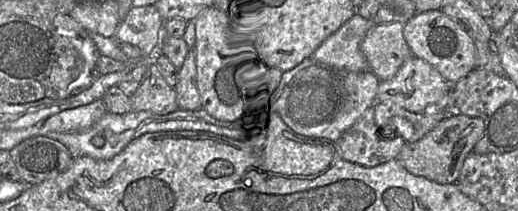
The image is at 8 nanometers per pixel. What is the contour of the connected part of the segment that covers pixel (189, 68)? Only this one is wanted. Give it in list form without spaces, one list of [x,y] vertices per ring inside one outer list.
[[[194,47],[189,49],[185,61],[179,69],[174,89],[176,91],[178,109],[194,111],[202,108],[197,88],[197,67]]]

